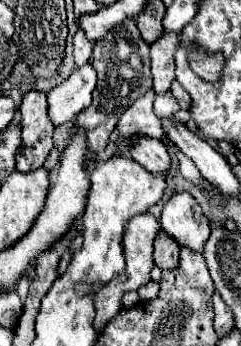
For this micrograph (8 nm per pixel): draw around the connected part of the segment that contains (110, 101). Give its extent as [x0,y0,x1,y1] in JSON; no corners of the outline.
[76,20,152,152]

